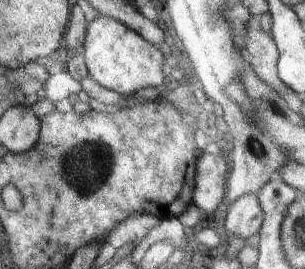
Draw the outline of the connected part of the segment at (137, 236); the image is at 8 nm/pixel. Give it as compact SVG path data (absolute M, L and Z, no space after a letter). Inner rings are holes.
M135 212L130 218L118 226L118 232L114 232L114 236L110 236L110 240L105 240L105 243L110 243L115 249L120 249L132 244L137 247L147 233L153 227L159 225L160 218Z

